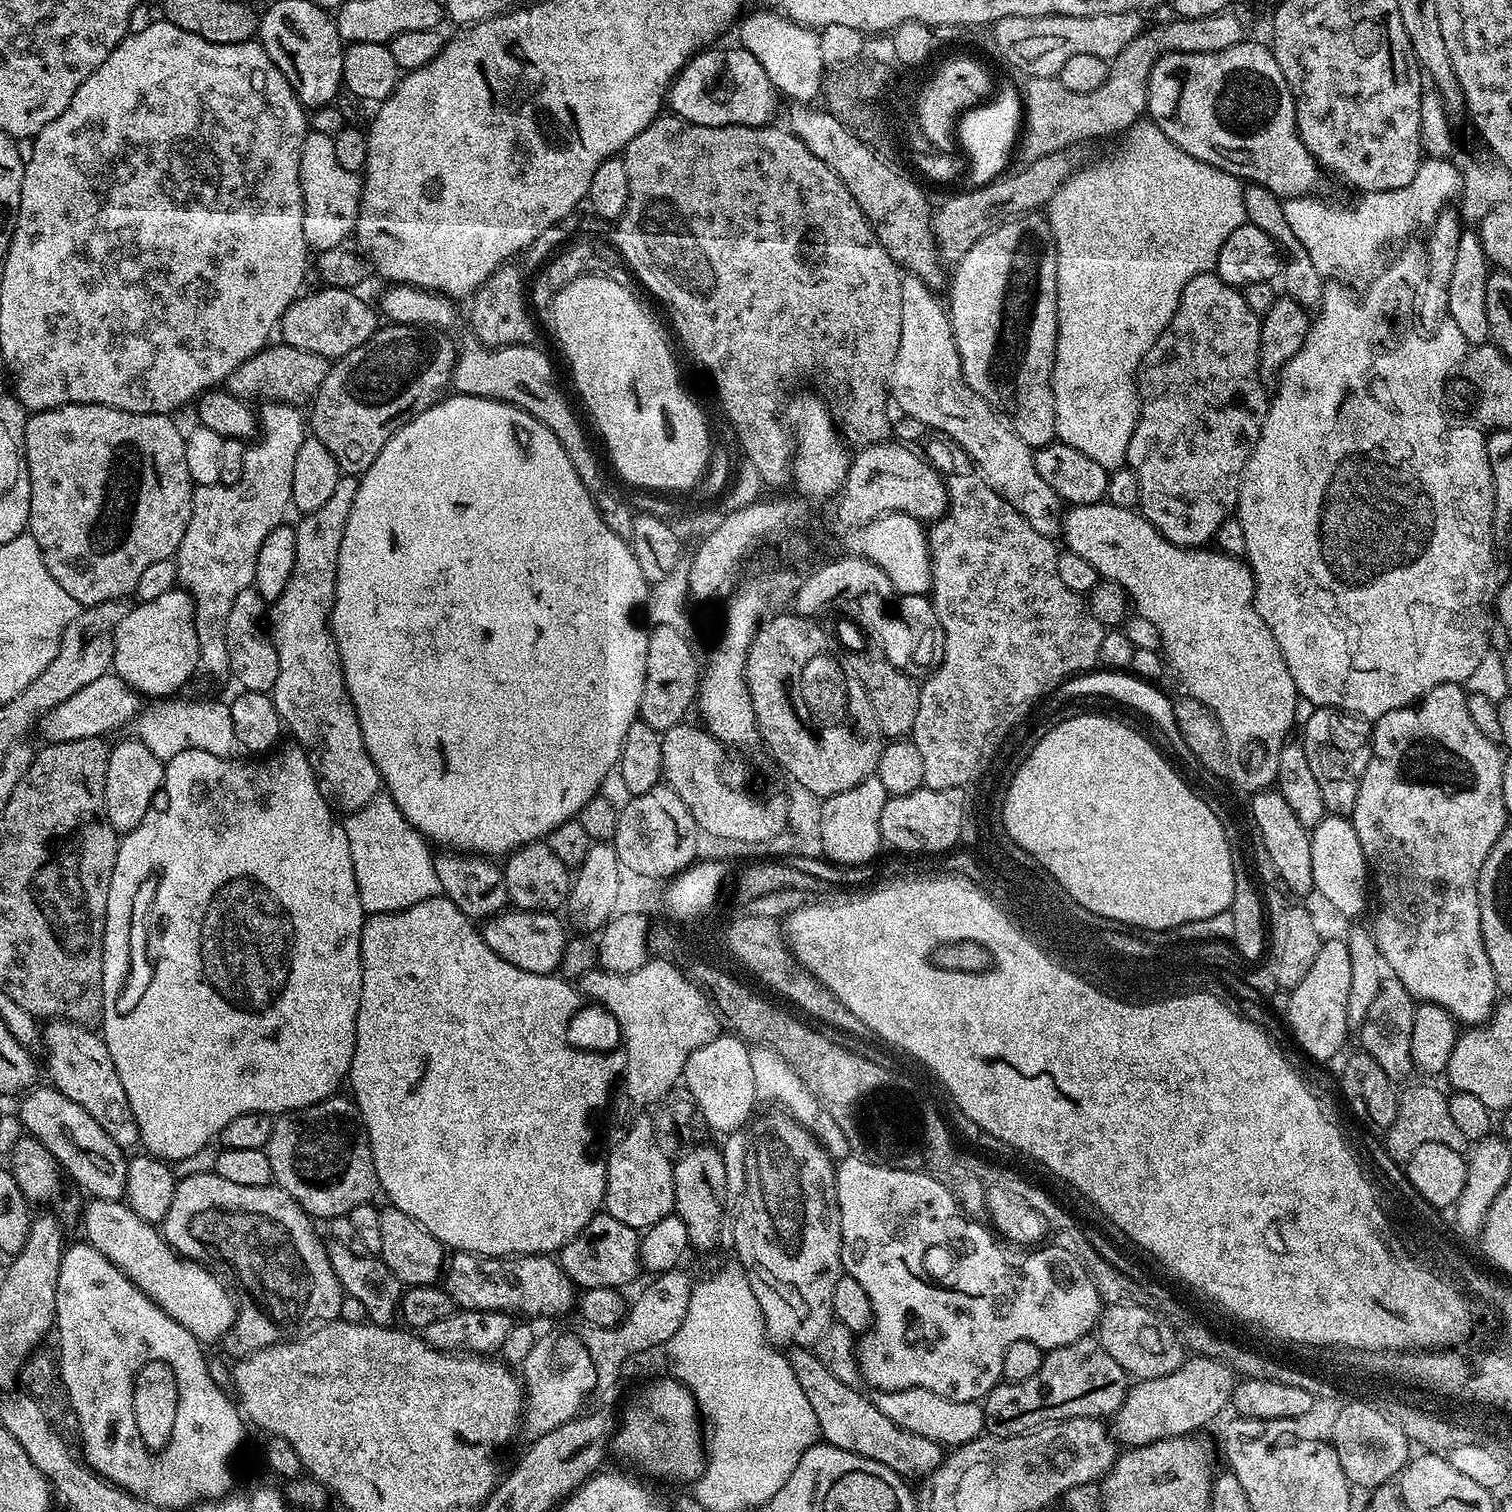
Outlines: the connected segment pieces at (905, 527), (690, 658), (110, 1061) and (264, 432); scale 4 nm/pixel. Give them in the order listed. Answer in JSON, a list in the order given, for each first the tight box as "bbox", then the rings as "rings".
[{"bbox":[855,512,932,596],"rings":[[[901,512],[880,516],[855,533],[855,551],[864,559],[874,562],[890,578],[902,596],[923,596],[932,587],[932,559],[928,553],[926,528],[919,520]]]},{"bbox":[639,626,698,733],"rings":[[[656,626],[648,632],[648,649],[646,650],[646,678],[642,690],[639,719],[646,722],[646,726],[654,726],[659,733],[665,732],[670,726],[685,723],[688,711],[693,711],[698,700],[698,668],[696,672],[696,656],[692,653],[693,645],[682,638],[675,630],[668,626]]]},{"bbox":[42,1018,140,1150],"rings":[[[52,1018],[42,1028],[42,1045],[48,1055],[48,1072],[52,1075],[51,1083],[66,1098],[78,1102],[119,1148],[131,1150],[140,1144],[140,1131],[136,1125],[134,1114],[130,1110],[130,1102],[126,1098],[126,1090],[122,1090],[122,1082],[118,1078],[118,1070],[114,1070],[114,1058],[110,1058],[110,1050],[106,1050],[103,1035],[96,1036],[91,1027],[75,1024],[72,1020]]]},{"bbox":[174,400,306,676],"rings":[[[277,400],[264,402],[258,408],[258,437],[260,441],[257,444],[249,443],[246,447],[246,462],[242,462],[242,478],[238,478],[238,482],[233,484],[216,483],[212,485],[195,485],[192,489],[192,509],[190,510],[190,522],[186,526],[186,534],[182,538],[182,542],[176,547],[174,557],[174,565],[176,564],[176,576],[180,579],[179,587],[192,597],[192,604],[196,607],[196,633],[198,634],[198,646],[200,647],[200,666],[199,671],[205,672],[208,676],[225,676],[229,675],[228,667],[230,666],[230,658],[226,650],[226,618],[230,618],[230,605],[234,603],[234,598],[238,598],[238,594],[242,594],[242,590],[253,587],[252,579],[254,578],[254,566],[258,558],[258,549],[262,546],[262,542],[266,539],[266,534],[270,534],[270,530],[274,530],[279,524],[285,523],[288,510],[292,503],[291,482],[294,477],[294,462],[297,459],[298,446],[302,446],[306,435],[306,420],[300,417],[301,409],[294,404],[283,404]]]}]

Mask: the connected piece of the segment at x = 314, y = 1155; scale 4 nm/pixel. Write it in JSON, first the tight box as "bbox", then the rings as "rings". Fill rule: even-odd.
{"bbox":[266,1094,380,1221],"rings":[[[337,1094],[293,1112],[279,1113],[272,1121],[266,1151],[275,1187],[289,1192],[317,1221],[347,1216],[354,1206],[373,1203],[380,1192],[364,1123],[347,1095]]]}

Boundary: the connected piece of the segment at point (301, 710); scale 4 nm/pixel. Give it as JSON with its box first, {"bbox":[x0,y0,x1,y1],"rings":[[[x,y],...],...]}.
{"bbox":[266,475,382,814],"rings":[[[341,475],[338,486],[334,486],[328,501],[318,510],[299,517],[300,524],[295,525],[294,570],[290,574],[290,582],[286,582],[286,590],[282,590],[277,600],[271,601],[266,612],[266,631],[271,636],[272,645],[278,654],[278,682],[274,682],[270,693],[272,701],[283,727],[287,731],[289,728],[296,735],[295,743],[307,754],[322,798],[326,798],[326,802],[331,804],[333,809],[344,814],[357,812],[382,790],[380,772],[366,750],[366,742],[358,726],[358,714],[344,685],[344,671],[340,665],[336,644],[332,641],[330,627],[338,574],[338,550],[342,546],[346,518],[350,518],[350,506],[354,506],[354,494],[358,494],[359,485],[359,479],[355,475]]]}

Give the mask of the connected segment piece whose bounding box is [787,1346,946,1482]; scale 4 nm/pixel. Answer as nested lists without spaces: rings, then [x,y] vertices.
[[[796,1346],[787,1353],[787,1358],[794,1376],[802,1386],[802,1394],[806,1394],[810,1407],[814,1409],[814,1418],[818,1418],[820,1435],[827,1443],[838,1446],[838,1450],[850,1450],[850,1454],[882,1462],[882,1466],[890,1466],[890,1470],[912,1482],[938,1470],[946,1455],[945,1445],[930,1438],[922,1438],[922,1434],[914,1434],[890,1422],[890,1418],[886,1418],[886,1414],[882,1414],[882,1410],[878,1410],[869,1397],[867,1400],[859,1392],[859,1387],[834,1378],[815,1351]]]

